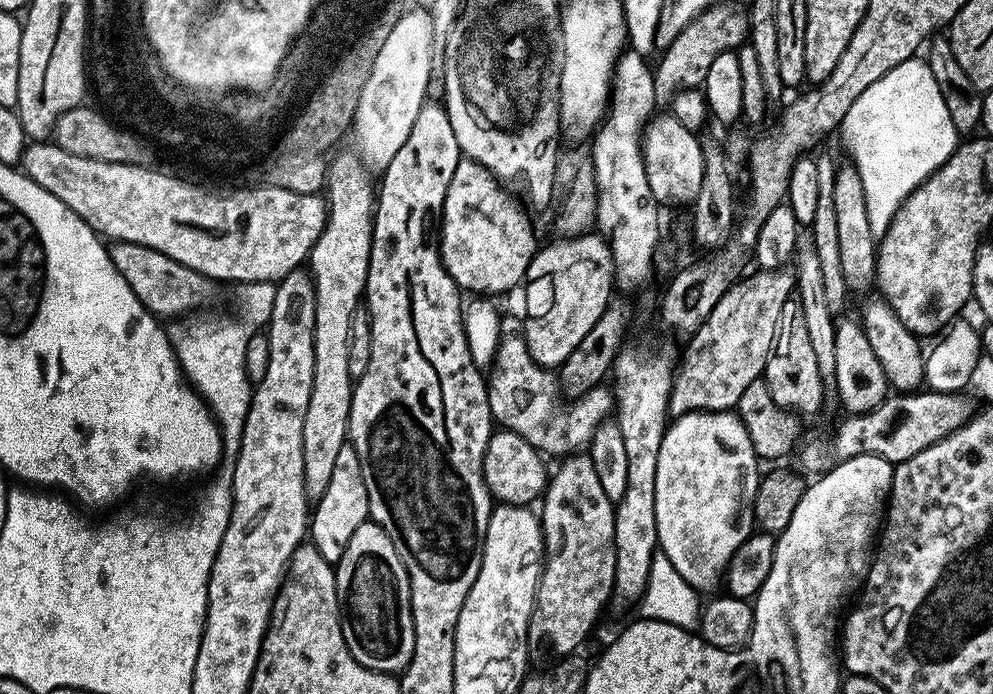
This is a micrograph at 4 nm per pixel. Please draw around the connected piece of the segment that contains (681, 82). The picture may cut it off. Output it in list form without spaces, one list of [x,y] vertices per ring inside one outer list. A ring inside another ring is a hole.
[[[713,3],[712,7],[696,20],[691,20],[670,42],[668,48],[659,53],[660,61],[654,64],[652,81],[656,87],[656,98],[660,102],[668,102],[677,92],[684,92],[688,88],[700,88],[703,85],[710,65],[718,54],[739,49],[748,36],[748,18],[743,11],[735,12],[728,4]]]

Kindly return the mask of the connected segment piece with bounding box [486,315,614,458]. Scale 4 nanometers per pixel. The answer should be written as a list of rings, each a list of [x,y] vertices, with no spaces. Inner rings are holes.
[[[505,315],[500,321],[500,341],[496,347],[496,356],[492,359],[490,371],[487,373],[486,383],[493,421],[503,431],[513,432],[526,438],[526,442],[530,442],[537,452],[548,458],[551,456],[567,458],[583,453],[592,443],[594,430],[598,430],[598,426],[609,419],[614,412],[614,392],[608,386],[594,388],[586,394],[575,397],[571,402],[565,402],[562,399],[562,389],[557,373],[534,363],[530,350],[527,349],[521,321],[515,320],[512,316]]]

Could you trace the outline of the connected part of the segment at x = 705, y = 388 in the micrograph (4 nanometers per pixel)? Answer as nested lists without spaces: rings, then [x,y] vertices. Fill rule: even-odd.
[[[787,267],[756,270],[752,277],[733,284],[718,306],[710,310],[706,322],[687,341],[684,361],[679,361],[672,377],[668,403],[673,417],[687,412],[726,412],[735,409],[742,390],[761,379],[776,342],[782,306],[793,295],[796,277]]]

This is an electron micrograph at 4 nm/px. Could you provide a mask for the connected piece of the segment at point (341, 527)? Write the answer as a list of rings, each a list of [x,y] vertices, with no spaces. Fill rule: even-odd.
[[[351,446],[338,450],[338,458],[334,461],[334,474],[330,477],[330,486],[326,486],[326,494],[315,501],[310,512],[310,542],[326,558],[330,565],[337,565],[346,550],[346,542],[354,535],[354,530],[369,519],[368,495],[366,482],[362,478],[360,459]]]

